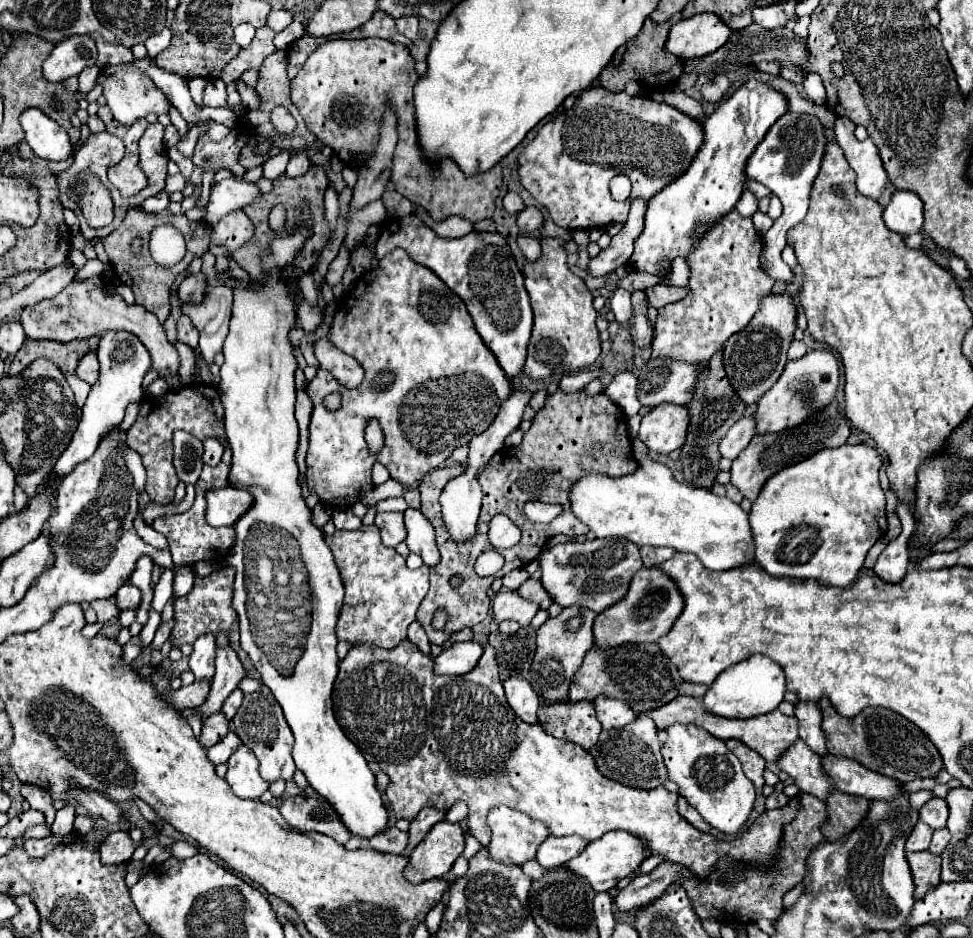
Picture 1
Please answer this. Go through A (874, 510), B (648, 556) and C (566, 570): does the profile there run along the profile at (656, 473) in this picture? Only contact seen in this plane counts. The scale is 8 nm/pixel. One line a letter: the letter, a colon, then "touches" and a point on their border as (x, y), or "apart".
A: touches (751, 538)
B: touches (659, 546)
C: touches (621, 538)

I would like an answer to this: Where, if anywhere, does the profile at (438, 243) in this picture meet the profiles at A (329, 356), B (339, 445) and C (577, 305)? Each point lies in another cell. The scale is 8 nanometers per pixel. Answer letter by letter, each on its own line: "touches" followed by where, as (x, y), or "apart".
A: apart
B: touches (435, 274)
C: touches (526, 355)

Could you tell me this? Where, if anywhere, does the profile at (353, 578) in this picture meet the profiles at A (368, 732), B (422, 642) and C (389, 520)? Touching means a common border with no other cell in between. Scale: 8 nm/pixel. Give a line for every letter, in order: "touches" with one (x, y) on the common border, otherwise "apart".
A: touches (390, 648)
B: touches (407, 628)
C: touches (381, 537)

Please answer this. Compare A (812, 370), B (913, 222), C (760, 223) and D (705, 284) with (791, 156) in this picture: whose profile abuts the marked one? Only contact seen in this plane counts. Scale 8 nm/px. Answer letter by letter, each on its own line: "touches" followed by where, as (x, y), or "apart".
A: apart
B: apart
C: touches (769, 228)
D: touches (760, 262)

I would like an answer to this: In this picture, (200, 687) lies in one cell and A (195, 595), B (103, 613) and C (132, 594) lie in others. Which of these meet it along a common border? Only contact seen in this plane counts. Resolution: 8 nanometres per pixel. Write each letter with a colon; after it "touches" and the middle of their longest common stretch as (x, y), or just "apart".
A: apart
B: apart
C: apart

